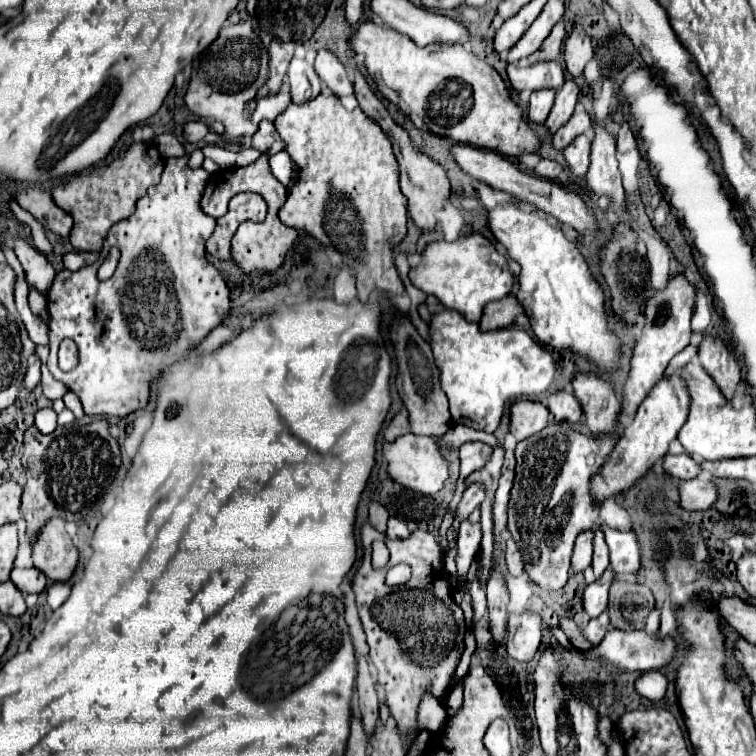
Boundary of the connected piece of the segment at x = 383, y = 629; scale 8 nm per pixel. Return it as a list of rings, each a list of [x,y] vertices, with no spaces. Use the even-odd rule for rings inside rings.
[[[364,524],[360,528],[360,542],[364,548],[364,556],[362,556],[362,564],[358,566],[354,578],[352,578],[352,588],[356,592],[356,604],[358,604],[358,612],[364,624],[364,632],[368,636],[368,646],[370,646],[370,658],[374,662],[374,666],[378,668],[378,682],[384,686],[386,690],[386,702],[390,708],[390,714],[394,716],[398,728],[402,734],[412,734],[416,730],[416,710],[420,704],[422,694],[428,690],[430,682],[432,682],[432,692],[434,696],[442,696],[446,682],[450,678],[450,672],[456,668],[458,660],[460,660],[460,652],[464,648],[464,642],[460,644],[458,638],[462,638],[460,634],[460,624],[454,616],[454,612],[450,610],[450,606],[444,600],[452,600],[450,598],[450,588],[448,594],[436,594],[434,592],[434,584],[446,576],[444,572],[444,552],[438,544],[438,540],[430,534],[430,532],[422,532],[416,530],[412,532],[406,540],[386,540],[380,532],[374,532],[374,528],[370,524]],[[372,540],[384,540],[388,550],[390,550],[390,560],[388,566],[382,570],[372,570],[370,566],[370,544]],[[406,562],[412,568],[412,578],[408,584],[404,586],[394,586],[388,588],[384,586],[384,578],[388,568],[392,568],[394,564],[402,564]]]

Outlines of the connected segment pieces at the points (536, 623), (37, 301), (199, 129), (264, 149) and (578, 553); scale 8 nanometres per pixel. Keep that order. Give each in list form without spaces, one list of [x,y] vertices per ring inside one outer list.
[[[520,614],[508,620],[506,654],[518,662],[530,662],[540,646],[542,638],[542,618],[538,614]]]
[[[30,290],[30,309],[36,316],[40,315],[40,312],[46,307],[46,298],[36,292],[36,290]]]
[[[196,120],[196,122],[186,122],[186,126],[184,126],[184,140],[186,142],[200,142],[204,136],[208,134],[208,126],[204,124],[204,122],[200,122],[200,120]]]
[[[268,120],[260,122],[258,132],[252,136],[252,148],[262,154],[268,154],[268,156],[272,156],[284,148],[284,142],[276,134],[276,128],[272,122],[268,122]]]
[[[586,530],[576,538],[576,546],[574,546],[574,554],[572,554],[572,570],[574,572],[584,572],[584,568],[590,566],[590,562],[592,562],[592,538],[594,538],[592,530]]]

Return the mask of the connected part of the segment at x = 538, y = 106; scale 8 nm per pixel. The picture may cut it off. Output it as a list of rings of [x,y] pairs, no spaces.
[[[536,90],[530,96],[530,108],[528,108],[528,118],[536,124],[544,124],[548,118],[552,104],[554,104],[554,90]]]

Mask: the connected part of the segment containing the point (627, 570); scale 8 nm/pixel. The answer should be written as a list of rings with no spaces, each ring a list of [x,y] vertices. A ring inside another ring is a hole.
[[[604,528],[604,536],[610,548],[612,570],[616,574],[636,574],[640,570],[640,550],[636,534]]]

